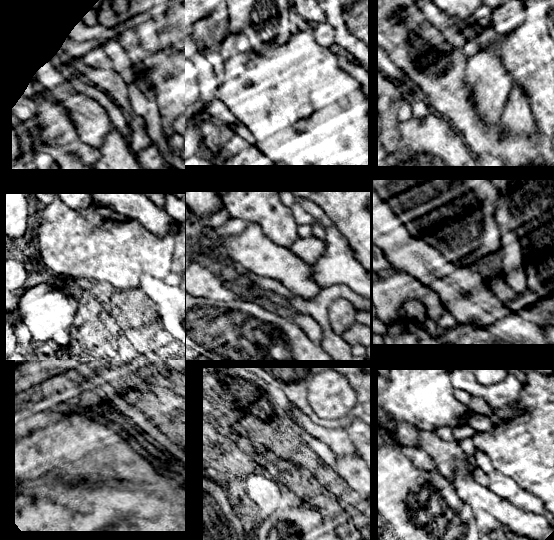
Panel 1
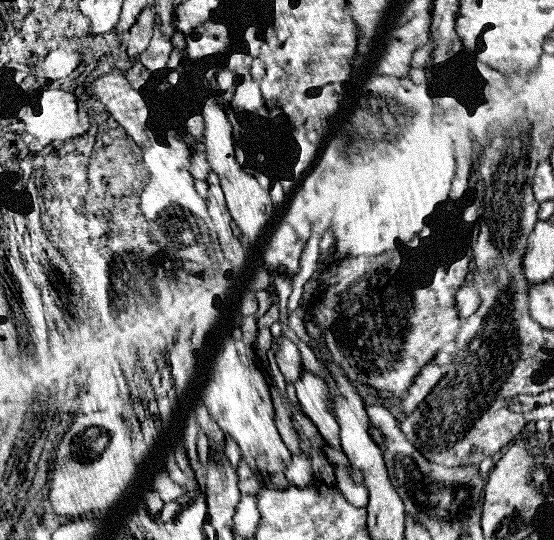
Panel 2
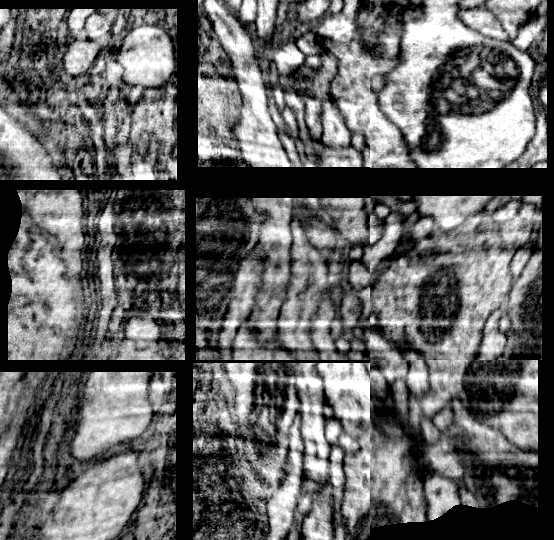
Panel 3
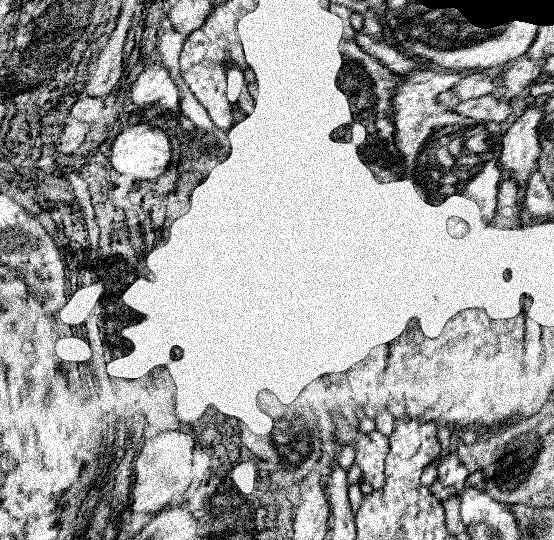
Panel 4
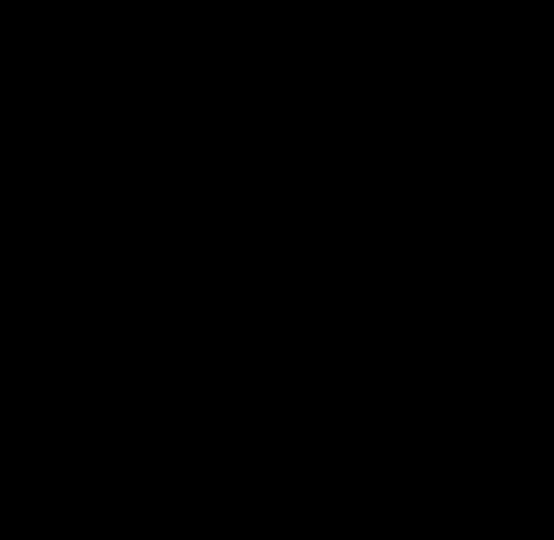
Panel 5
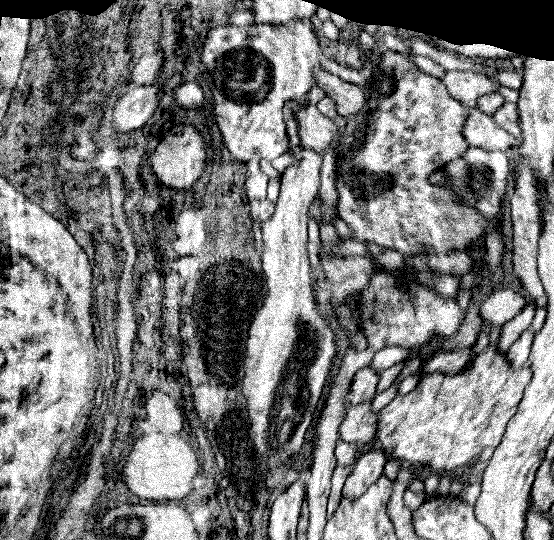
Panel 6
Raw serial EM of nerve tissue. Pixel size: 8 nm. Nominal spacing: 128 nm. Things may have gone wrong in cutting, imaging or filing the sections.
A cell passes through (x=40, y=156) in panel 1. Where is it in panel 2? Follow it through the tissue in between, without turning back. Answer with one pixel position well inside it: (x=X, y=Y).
(x=140, y=35)

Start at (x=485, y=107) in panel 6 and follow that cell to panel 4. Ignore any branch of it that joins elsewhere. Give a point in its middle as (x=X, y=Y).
(x=474, y=87)

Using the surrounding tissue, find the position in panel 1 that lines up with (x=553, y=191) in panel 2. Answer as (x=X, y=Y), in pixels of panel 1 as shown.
(x=468, y=13)

